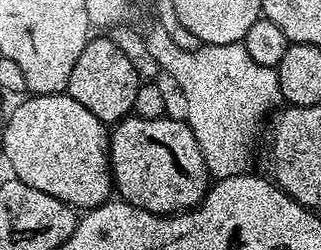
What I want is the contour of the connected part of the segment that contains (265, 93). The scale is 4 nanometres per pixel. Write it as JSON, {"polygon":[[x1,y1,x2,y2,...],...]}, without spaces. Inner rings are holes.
{"polygon":[[242,42,212,46,200,44,196,50,190,52,178,48,170,52,171,59,165,62,165,72,179,84,179,90,183,93,183,102,187,105,185,121,200,145,210,177,218,180,244,173,250,167,247,165,251,162,251,145,259,134,259,125,262,124,263,117,265,122,281,102,276,71,265,64,257,64,257,60,253,60,253,56,245,52]]}

